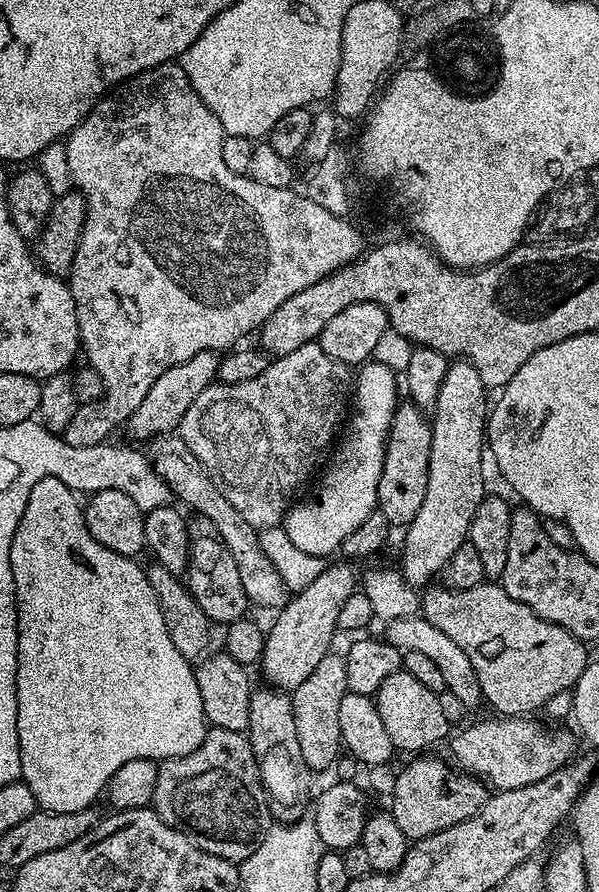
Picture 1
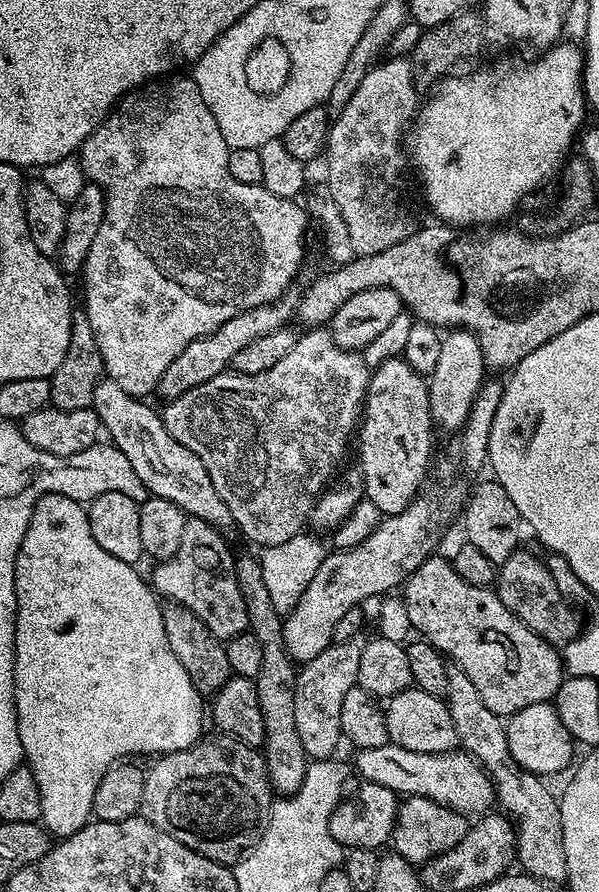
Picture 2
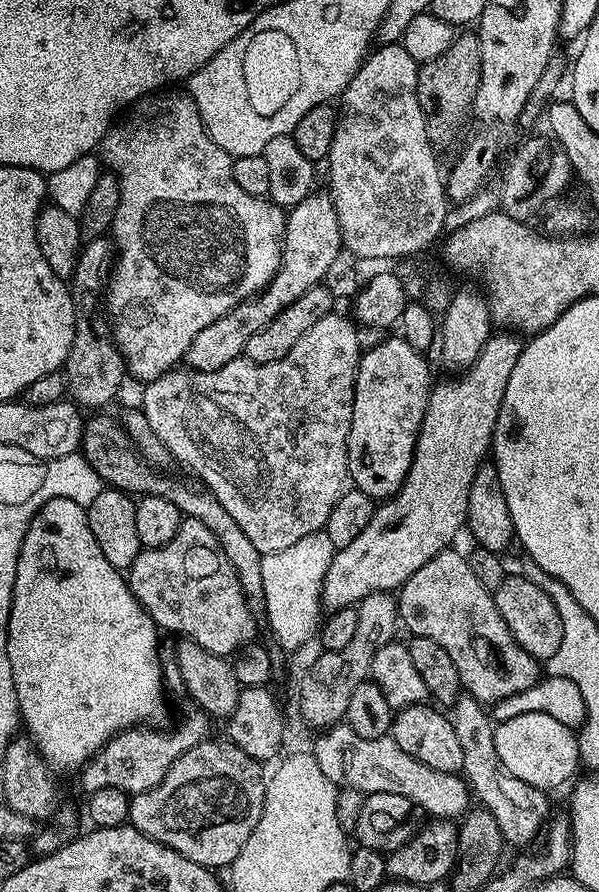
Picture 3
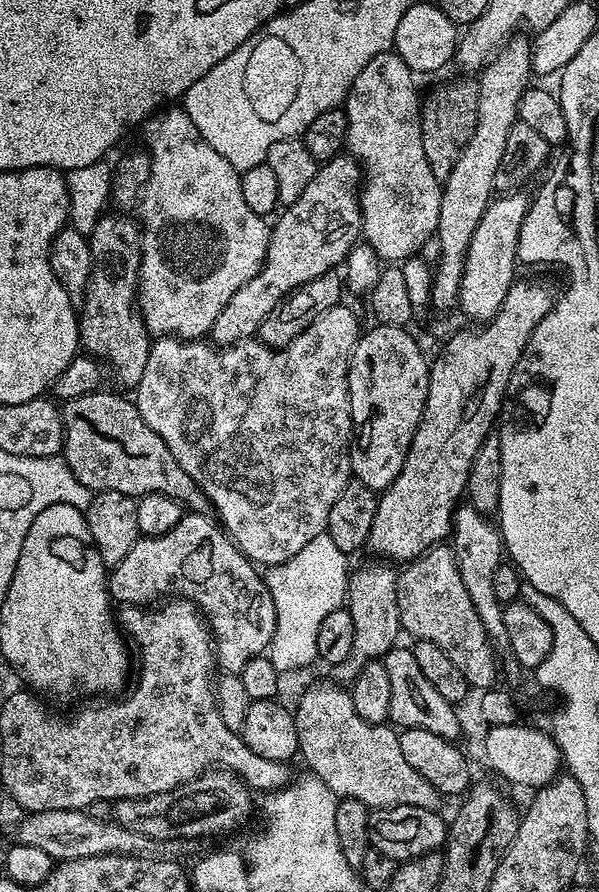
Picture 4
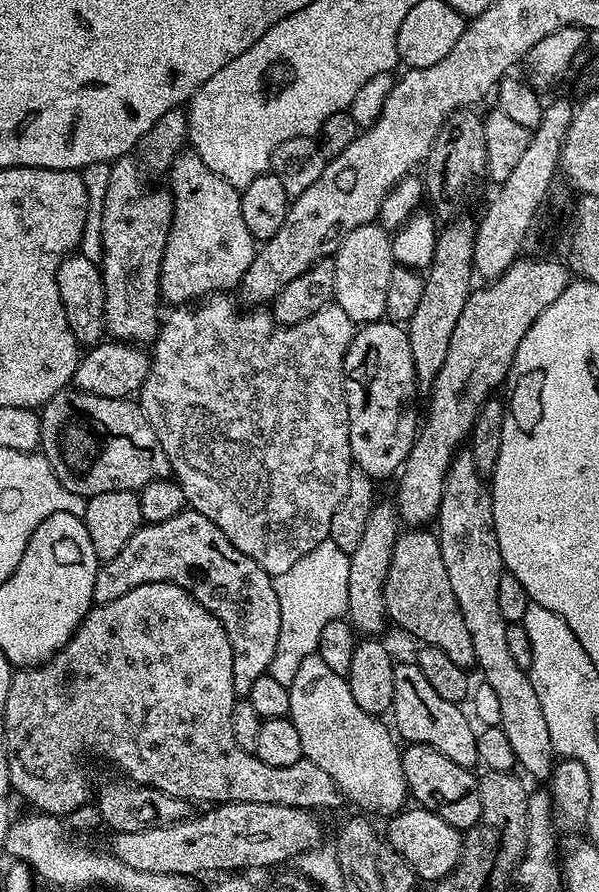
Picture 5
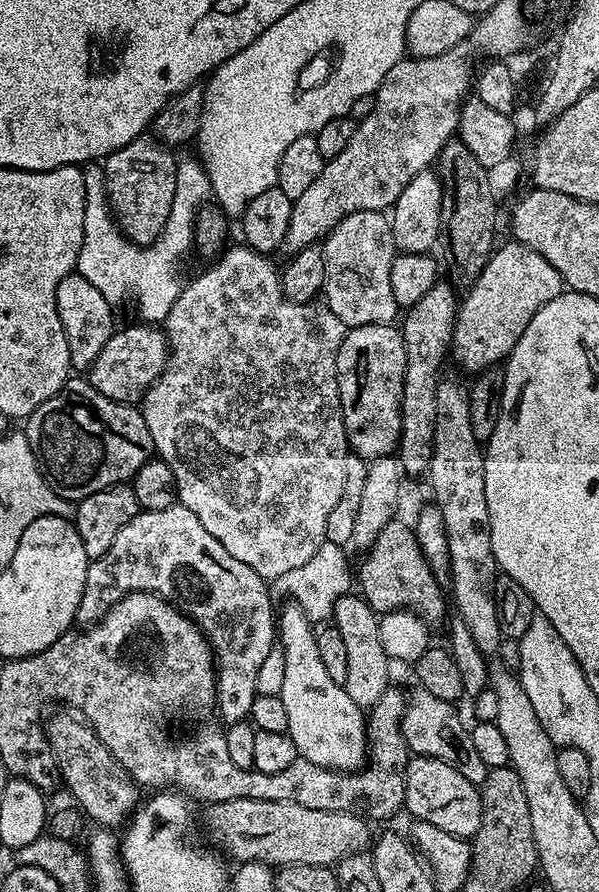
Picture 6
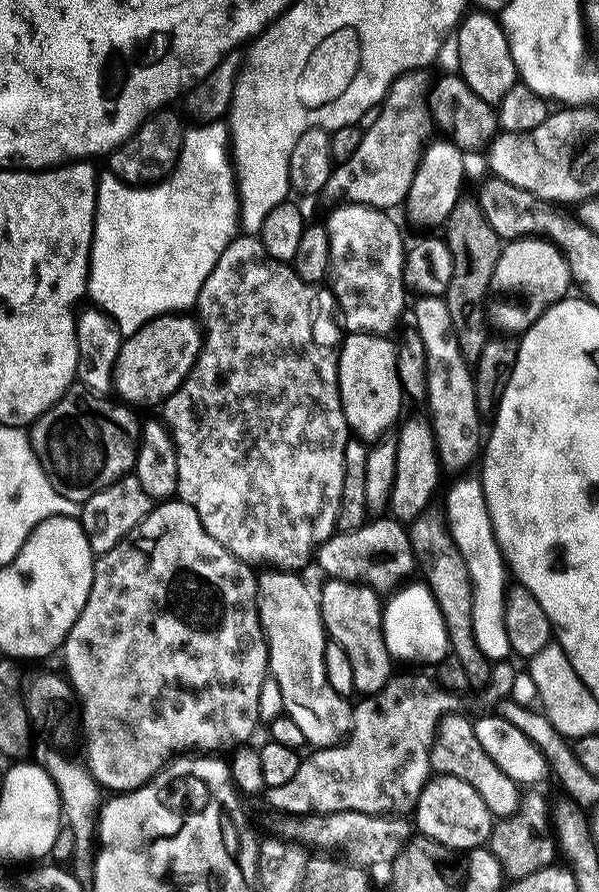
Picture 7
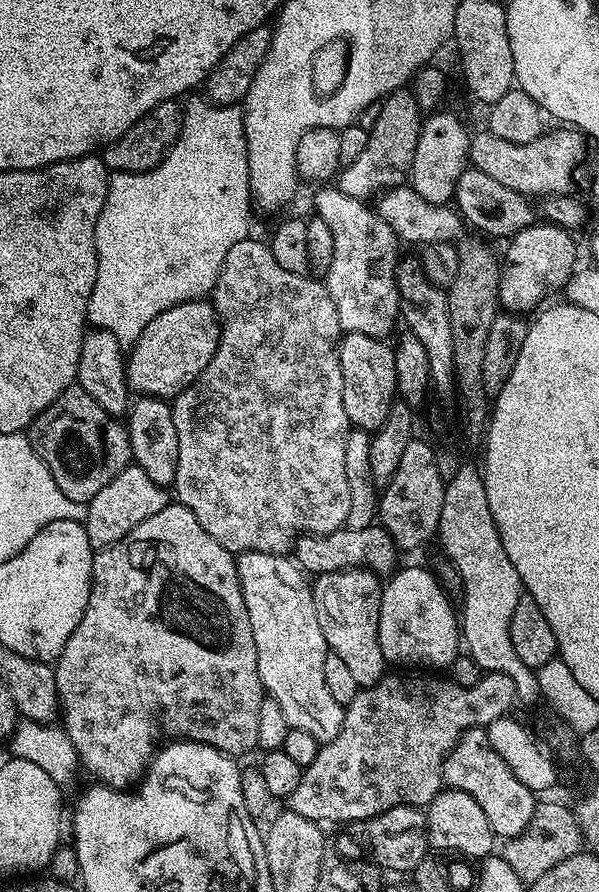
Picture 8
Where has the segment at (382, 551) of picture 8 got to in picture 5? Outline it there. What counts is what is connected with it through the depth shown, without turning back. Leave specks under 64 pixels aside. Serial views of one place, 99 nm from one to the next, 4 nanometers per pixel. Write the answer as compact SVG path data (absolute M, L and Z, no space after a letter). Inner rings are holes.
M416 526L411 530L401 531L397 535L394 554L390 558L390 570L386 574L384 583L384 601L389 621L393 625L396 623L402 631L417 636L421 640L419 642L421 645L442 650L442 654L447 654L454 663L465 670L475 665L474 642L470 642L470 630L466 630L462 610L458 610L458 602L450 590L450 574L446 574L446 562L442 562L440 538L435 531Z

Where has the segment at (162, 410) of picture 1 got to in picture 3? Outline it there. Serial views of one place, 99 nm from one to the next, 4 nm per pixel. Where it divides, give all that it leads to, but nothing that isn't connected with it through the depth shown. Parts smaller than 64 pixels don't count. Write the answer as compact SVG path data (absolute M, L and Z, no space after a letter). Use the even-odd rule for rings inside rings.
M324 190L312 191L287 213L284 223L284 258L276 276L259 296L244 300L237 308L218 318L218 322L194 334L188 347L187 367L193 372L213 372L222 370L226 362L234 362L244 355L244 347L246 342L250 342L250 337L258 334L258 330L265 328L271 320L279 318L284 308L289 308L295 300L302 298L306 290L321 283L343 248L343 236L332 197Z

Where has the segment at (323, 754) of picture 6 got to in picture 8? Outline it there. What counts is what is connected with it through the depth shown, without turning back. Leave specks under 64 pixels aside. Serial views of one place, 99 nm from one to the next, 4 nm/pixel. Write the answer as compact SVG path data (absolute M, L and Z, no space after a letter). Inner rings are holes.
M275 552L239 553L236 556L236 569L258 650L258 678L265 693L278 702L289 728L310 730L310 734L314 734L314 738L321 742L333 740L342 730L345 705L334 702L322 674L322 662L326 662L329 650L322 626L318 626L318 610L312 597L309 577L295 559Z

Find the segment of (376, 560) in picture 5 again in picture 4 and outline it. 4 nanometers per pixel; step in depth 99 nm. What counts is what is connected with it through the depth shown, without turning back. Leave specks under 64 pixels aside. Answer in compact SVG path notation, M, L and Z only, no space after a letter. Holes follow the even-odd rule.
M376 562L380 564L364 564L360 569L353 571L348 577L348 595L346 597L346 607L350 618L354 618L354 650L350 650L350 658L346 662L331 665L331 679L336 682L351 682L356 679L356 675L372 660L378 660L387 652L397 647L399 636L402 636L400 627L400 611L398 610L398 590L396 589L397 569L388 562Z

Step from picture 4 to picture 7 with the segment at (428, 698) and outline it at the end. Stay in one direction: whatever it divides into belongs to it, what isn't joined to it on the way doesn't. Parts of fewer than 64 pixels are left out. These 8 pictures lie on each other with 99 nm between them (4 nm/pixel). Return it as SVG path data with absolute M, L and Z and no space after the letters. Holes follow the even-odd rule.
M445 714L440 717L434 743L428 753L432 763L432 772L442 776L462 778L462 782L470 782L474 790L486 802L493 817L509 816L516 809L522 795L521 787L494 764L493 759L486 754L478 744L473 728L473 721L457 714Z

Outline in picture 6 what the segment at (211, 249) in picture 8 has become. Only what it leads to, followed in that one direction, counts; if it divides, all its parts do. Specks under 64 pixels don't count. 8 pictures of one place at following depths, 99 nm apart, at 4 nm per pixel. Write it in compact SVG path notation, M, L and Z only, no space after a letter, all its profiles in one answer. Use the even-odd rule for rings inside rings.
M194 158L194 160L184 160L181 159L178 164L178 171L176 173L176 198L174 200L174 206L172 207L172 214L168 219L168 224L164 228L164 235L160 237L159 240L154 244L150 244L147 246L141 246L129 240L128 237L121 231L119 223L110 215L110 200L106 195L105 189L103 187L100 188L95 182L89 183L88 186L88 209L86 210L86 222L84 223L84 245L82 246L82 250L80 251L80 258L76 263L76 272L79 275L84 276L86 278L86 282L90 282L92 286L95 286L98 291L103 294L103 296L108 299L108 301L114 306L120 306L120 303L123 300L129 300L130 303L136 304L136 308L140 311L139 319L144 322L164 322L167 321L168 315L170 314L170 310L174 306L176 302L178 302L178 298L180 297L180 292L183 291L186 285L186 280L184 276L184 260L183 256L187 254L188 251L191 250L192 244L194 248L194 241L198 236L198 213L201 211L202 205L200 203L203 202L207 196L210 196L210 193L213 191L212 183L208 180L208 171L204 168L203 163L199 159Z

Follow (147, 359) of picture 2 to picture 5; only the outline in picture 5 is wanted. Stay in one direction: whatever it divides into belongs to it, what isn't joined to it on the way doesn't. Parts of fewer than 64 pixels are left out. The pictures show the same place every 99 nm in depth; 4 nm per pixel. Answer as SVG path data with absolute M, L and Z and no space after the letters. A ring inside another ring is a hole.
M188 150L177 156L166 173L167 187L172 194L172 225L166 238L166 250L160 267L160 295L172 306L188 306L213 294L224 294L235 289L240 279L254 262L258 241L252 236L242 218L240 192L226 182L214 170L202 162L196 153Z

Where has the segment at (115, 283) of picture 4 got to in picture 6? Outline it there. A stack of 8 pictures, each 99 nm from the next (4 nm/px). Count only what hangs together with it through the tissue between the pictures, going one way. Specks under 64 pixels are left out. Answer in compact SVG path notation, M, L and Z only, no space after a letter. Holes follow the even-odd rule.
M145 134L122 146L122 150L111 152L103 161L102 167L108 171L106 194L110 199L111 211L121 231L138 245L156 243L164 235L164 228L172 214L178 171L178 156L172 152L175 151L171 147Z

